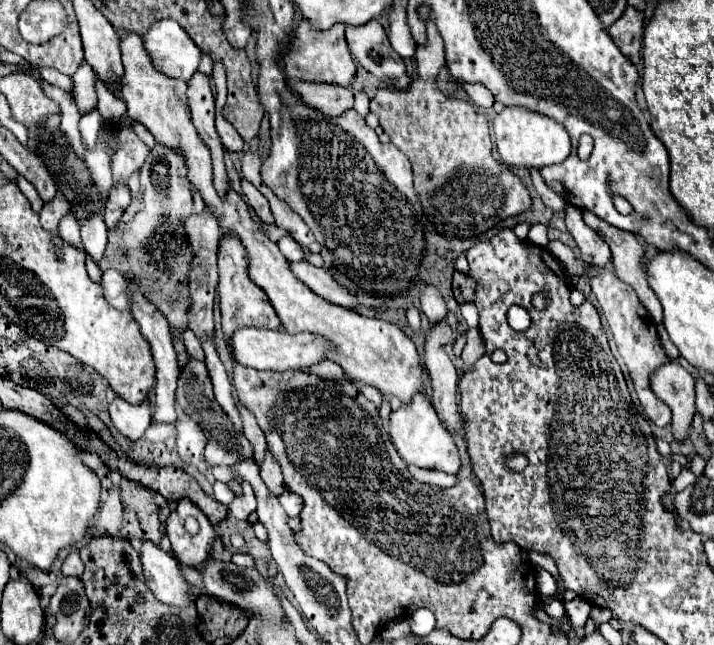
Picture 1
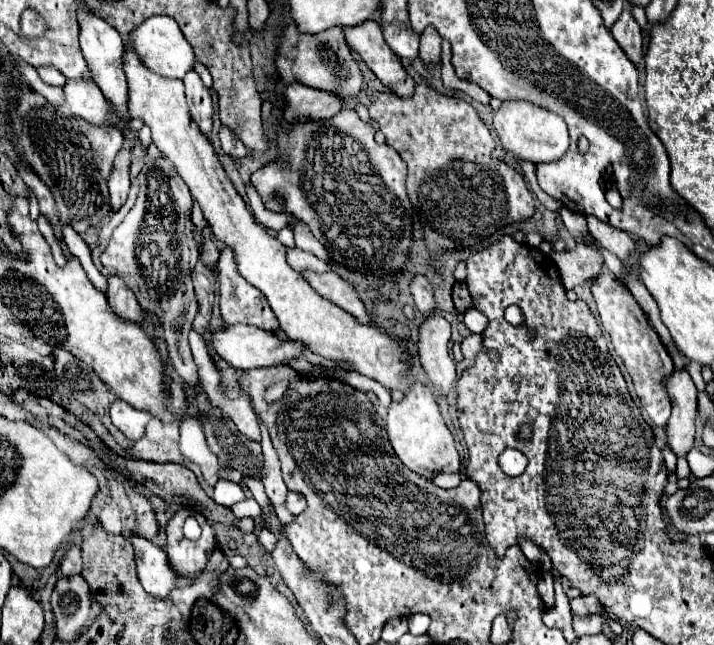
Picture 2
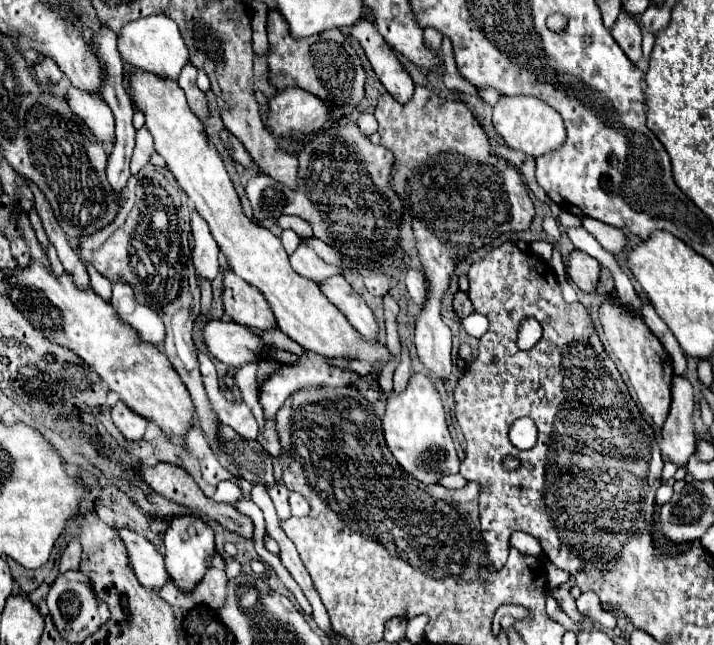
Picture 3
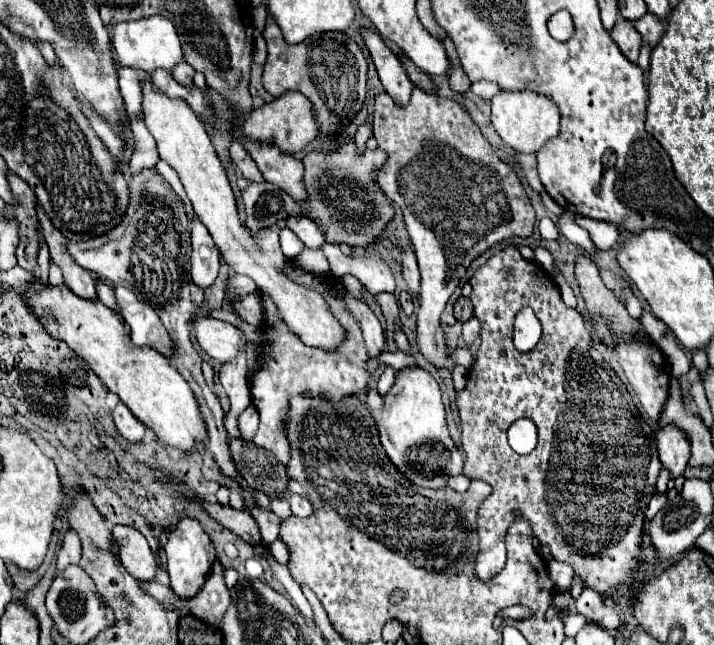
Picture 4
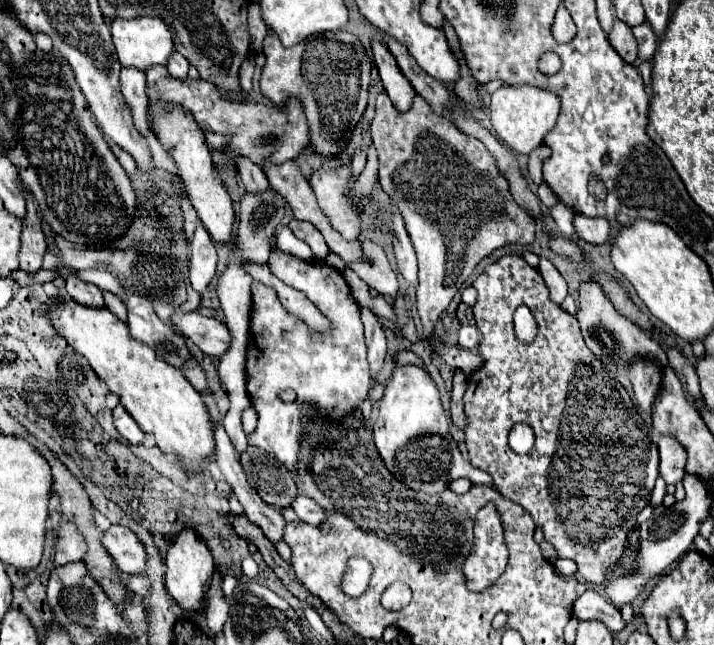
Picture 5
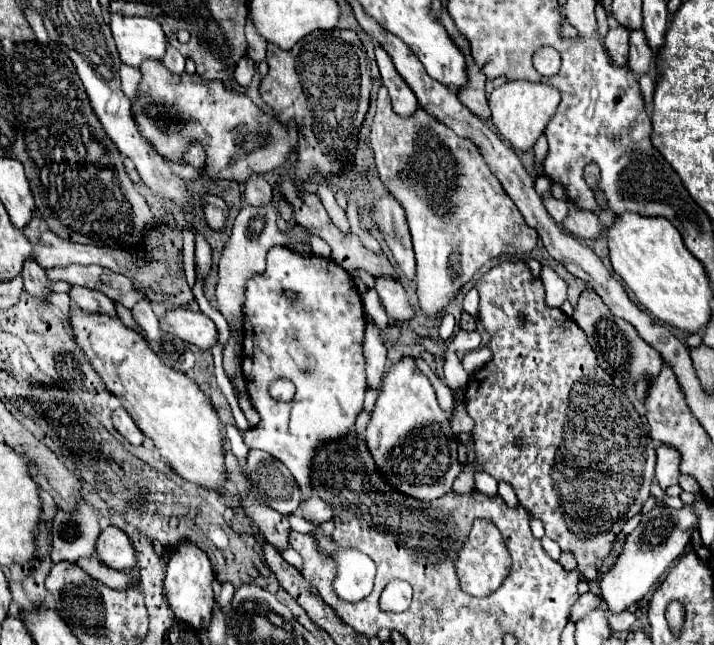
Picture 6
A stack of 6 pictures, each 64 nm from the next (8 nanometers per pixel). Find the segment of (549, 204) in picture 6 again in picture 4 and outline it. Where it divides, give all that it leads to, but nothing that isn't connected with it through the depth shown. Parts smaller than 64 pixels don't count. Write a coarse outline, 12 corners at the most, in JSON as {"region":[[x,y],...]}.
{"region":[[572,212],[560,216],[558,228],[572,244],[598,254],[590,234],[574,222]]}

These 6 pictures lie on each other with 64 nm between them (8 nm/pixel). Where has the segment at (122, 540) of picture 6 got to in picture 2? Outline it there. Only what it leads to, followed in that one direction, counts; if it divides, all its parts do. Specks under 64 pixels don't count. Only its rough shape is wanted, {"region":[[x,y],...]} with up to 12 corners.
{"region":[[132,538],[138,578],[158,600],[170,600],[178,574],[166,552]]}

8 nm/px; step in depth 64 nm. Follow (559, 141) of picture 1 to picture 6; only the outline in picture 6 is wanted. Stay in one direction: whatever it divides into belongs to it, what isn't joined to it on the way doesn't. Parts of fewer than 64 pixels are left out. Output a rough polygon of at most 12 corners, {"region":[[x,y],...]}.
{"region":[[516,80],[488,102],[500,136],[530,150],[560,104],[548,84]]}

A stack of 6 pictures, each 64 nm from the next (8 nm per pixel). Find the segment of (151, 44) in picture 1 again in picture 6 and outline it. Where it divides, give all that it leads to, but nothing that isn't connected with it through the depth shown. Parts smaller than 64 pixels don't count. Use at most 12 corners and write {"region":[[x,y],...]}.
{"region":[[112,14],[128,66],[162,60],[168,40],[152,18]]}

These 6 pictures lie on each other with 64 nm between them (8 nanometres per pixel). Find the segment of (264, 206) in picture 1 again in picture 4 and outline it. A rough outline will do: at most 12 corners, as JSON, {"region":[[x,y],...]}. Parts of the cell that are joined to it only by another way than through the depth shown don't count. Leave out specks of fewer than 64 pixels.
{"region":[[290,216],[286,226],[308,246],[320,248],[324,238],[304,216]]}

